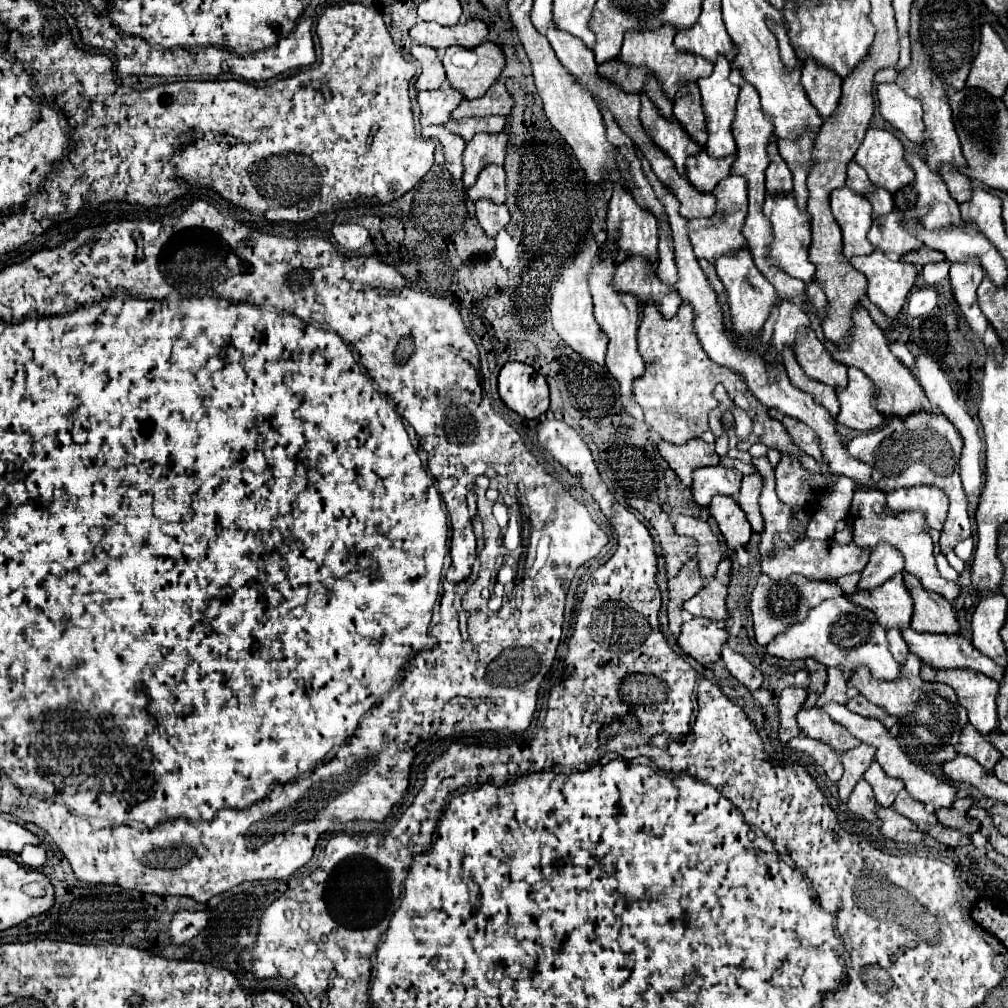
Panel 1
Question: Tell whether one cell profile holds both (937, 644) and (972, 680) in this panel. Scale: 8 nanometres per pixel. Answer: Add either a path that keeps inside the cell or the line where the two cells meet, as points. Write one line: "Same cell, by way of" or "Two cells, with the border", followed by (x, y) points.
Two cells, with the border (921, 662), (940, 669), (970, 668), (999, 682)

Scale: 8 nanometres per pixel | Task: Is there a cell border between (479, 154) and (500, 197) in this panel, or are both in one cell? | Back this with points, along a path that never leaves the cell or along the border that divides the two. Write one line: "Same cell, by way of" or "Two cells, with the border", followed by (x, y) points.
Two cells, with the border (467, 188), (470, 188), (476, 182), (476, 179), (478, 178), (480, 171), (482, 171), (484, 167), (487, 167), (491, 164), (503, 166)

